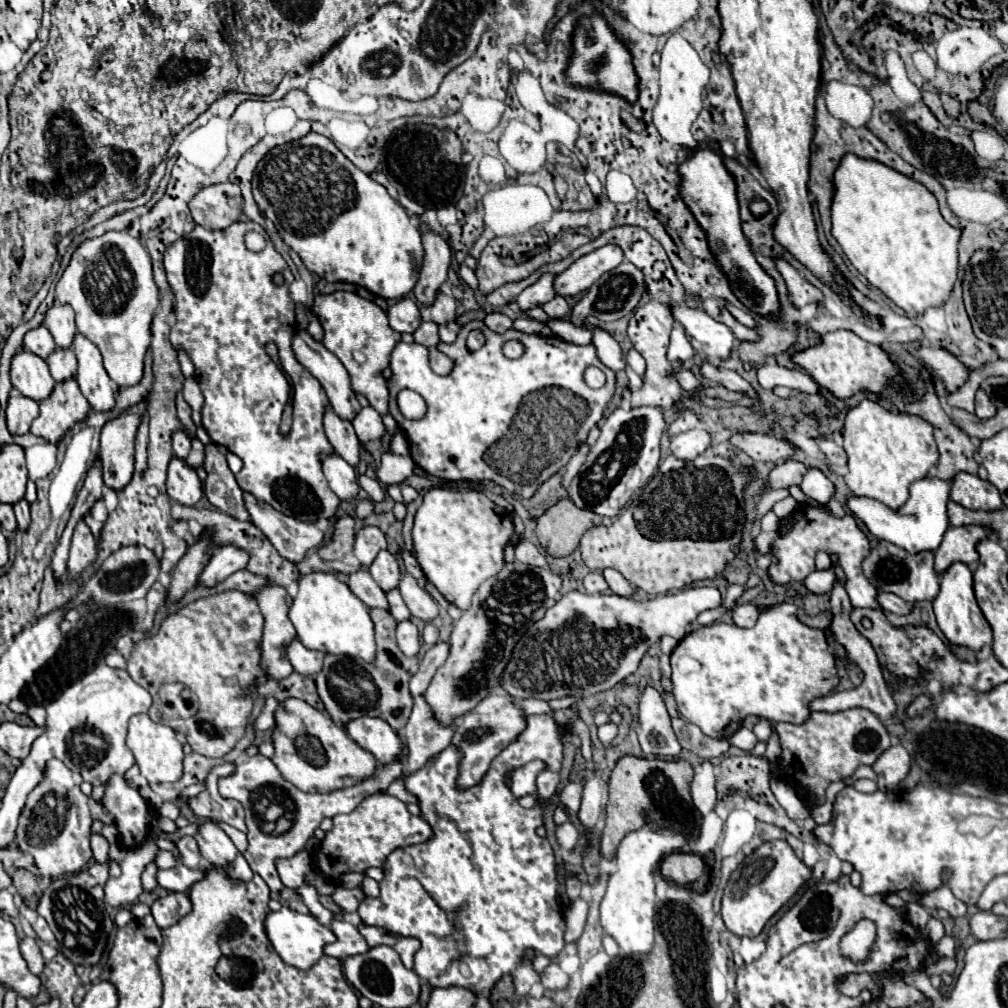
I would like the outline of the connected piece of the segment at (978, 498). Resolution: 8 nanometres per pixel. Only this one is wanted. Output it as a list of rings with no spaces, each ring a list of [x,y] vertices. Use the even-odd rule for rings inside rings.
[[[966,472],[954,476],[950,498],[968,510],[994,512],[1004,508],[1000,492],[996,492],[996,488],[988,484],[988,480],[982,480],[980,476],[972,476]]]

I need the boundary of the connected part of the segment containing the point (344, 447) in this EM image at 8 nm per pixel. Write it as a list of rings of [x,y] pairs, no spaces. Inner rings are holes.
[[[328,408],[324,416],[324,428],[326,428],[326,436],[330,444],[334,446],[336,454],[356,468],[360,462],[360,442],[356,438],[352,424],[348,420],[340,420],[334,414],[334,410]]]

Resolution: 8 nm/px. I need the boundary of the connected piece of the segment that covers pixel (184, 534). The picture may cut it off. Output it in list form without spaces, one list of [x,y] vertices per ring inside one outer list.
[[[178,522],[172,530],[174,530],[174,534],[176,534],[178,538],[182,538],[182,540],[186,542],[186,548],[190,548],[190,546],[196,542],[196,538],[190,534],[190,530],[188,530],[188,524],[186,524],[186,522]]]

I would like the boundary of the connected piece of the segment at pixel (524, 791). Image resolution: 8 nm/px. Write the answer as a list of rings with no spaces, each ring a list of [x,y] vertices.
[[[532,760],[524,766],[520,766],[514,776],[512,776],[512,784],[510,790],[516,798],[522,796],[536,796],[536,776],[546,768],[546,764],[542,760]]]

